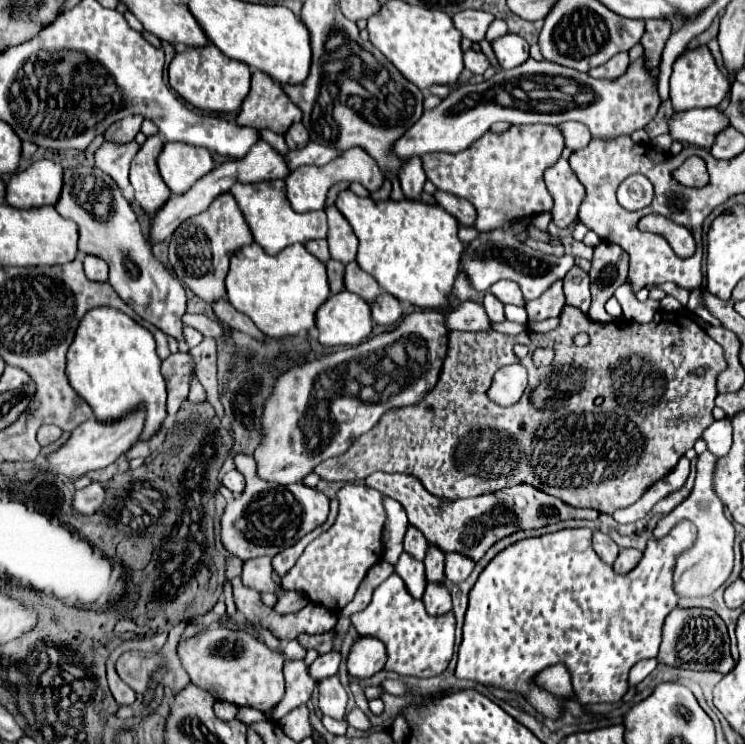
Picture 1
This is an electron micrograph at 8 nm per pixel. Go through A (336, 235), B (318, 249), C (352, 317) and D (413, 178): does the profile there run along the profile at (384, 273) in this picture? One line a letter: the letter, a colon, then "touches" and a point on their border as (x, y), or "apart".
A: touches (351, 228)
B: apart
C: apart
D: touches (412, 198)

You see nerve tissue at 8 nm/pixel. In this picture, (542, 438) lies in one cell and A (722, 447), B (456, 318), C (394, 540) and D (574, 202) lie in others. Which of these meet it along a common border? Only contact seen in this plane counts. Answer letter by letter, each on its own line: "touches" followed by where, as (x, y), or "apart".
A: touches (706, 428)
B: touches (469, 330)
C: apart
D: apart

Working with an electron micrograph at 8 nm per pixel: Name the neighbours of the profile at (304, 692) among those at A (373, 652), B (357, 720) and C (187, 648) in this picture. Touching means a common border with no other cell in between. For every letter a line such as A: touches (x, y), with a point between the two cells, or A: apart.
A: apart
B: apart
C: touches (284, 681)

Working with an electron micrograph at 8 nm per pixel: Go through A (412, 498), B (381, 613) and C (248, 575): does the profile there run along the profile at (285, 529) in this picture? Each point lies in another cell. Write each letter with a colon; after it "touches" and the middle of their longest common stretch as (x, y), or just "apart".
A: apart
B: apart
C: touches (257, 556)

